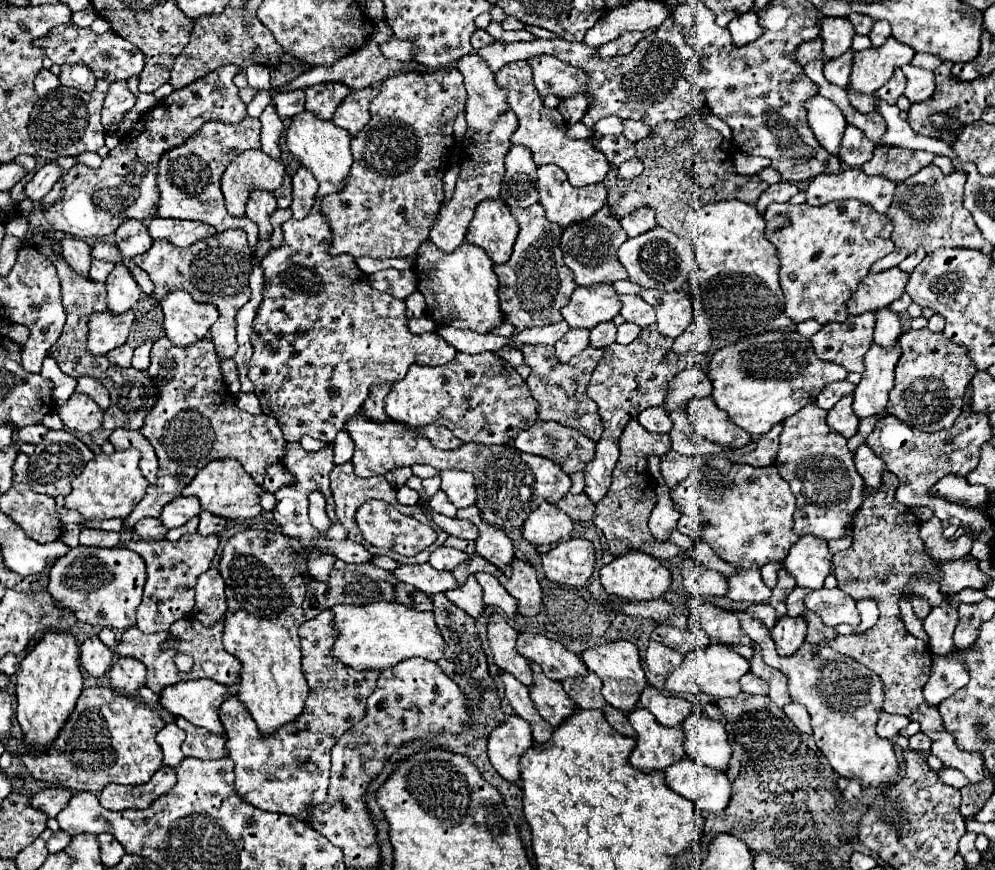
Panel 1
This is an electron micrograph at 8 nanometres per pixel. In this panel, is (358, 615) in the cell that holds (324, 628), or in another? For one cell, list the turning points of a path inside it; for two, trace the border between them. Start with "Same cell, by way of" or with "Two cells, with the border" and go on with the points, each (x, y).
Two cells, with the border (330, 609), (334, 613), (335, 627), (339, 632), (332, 648), (332, 656), (336, 660), (341, 660), (347, 667), (358, 670), (381, 671)

